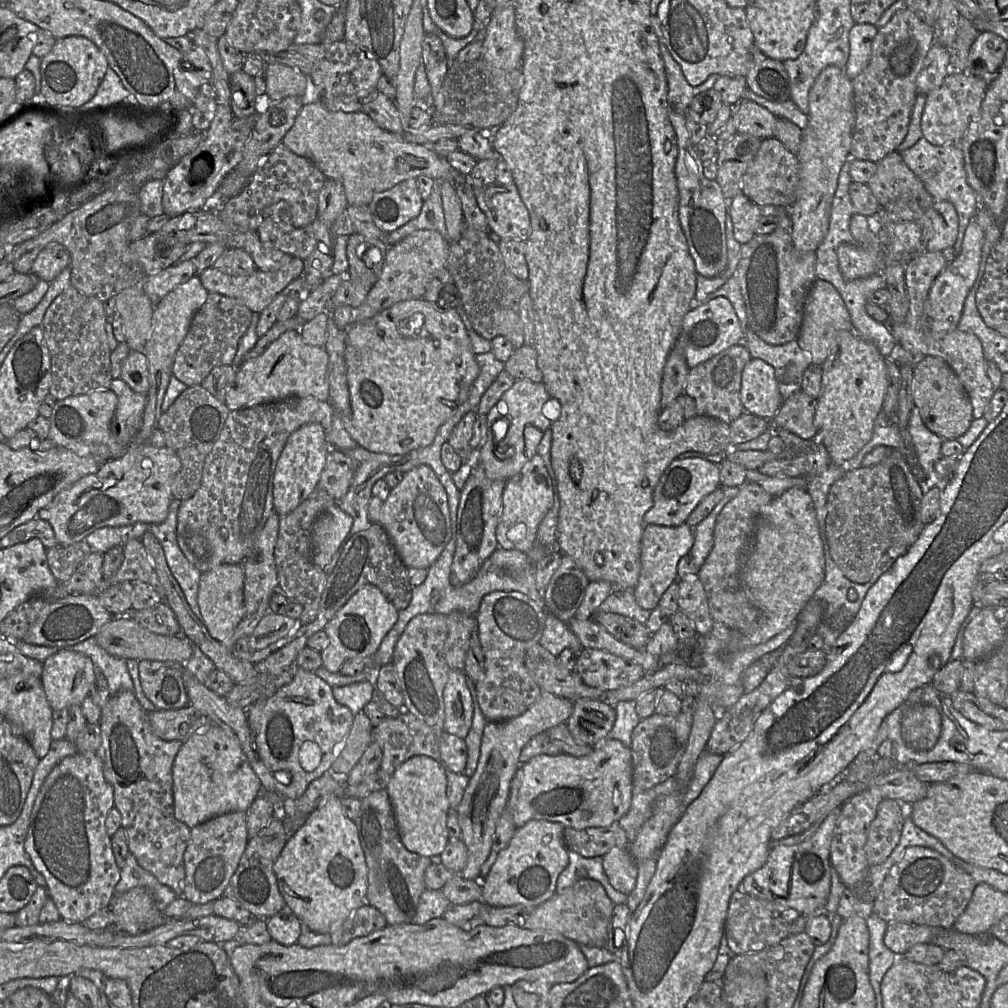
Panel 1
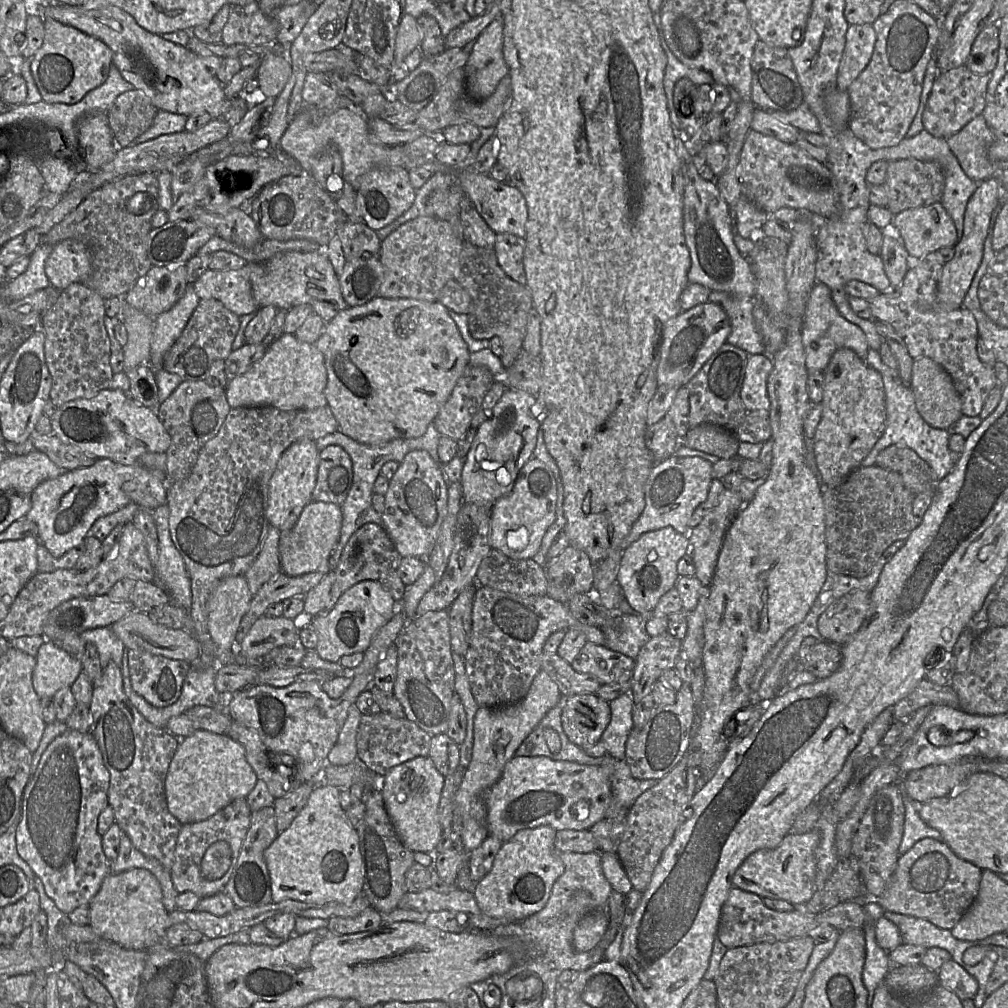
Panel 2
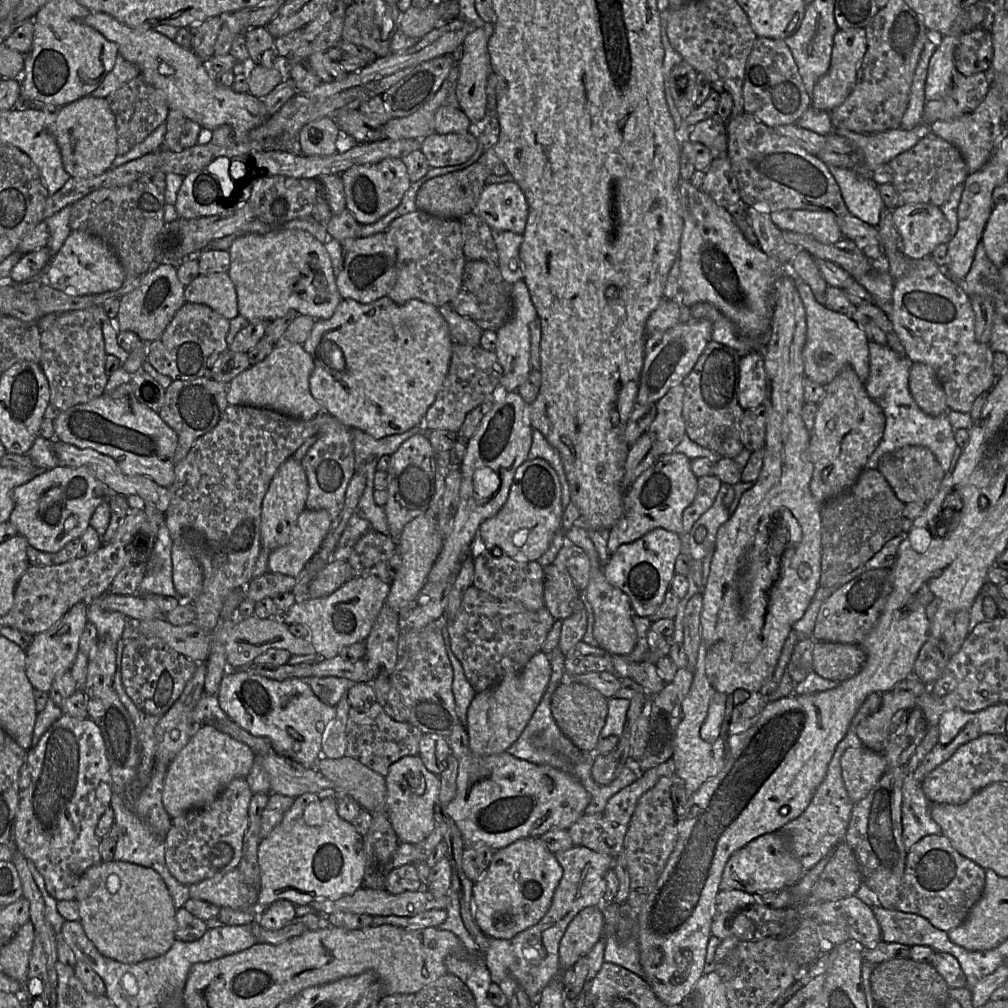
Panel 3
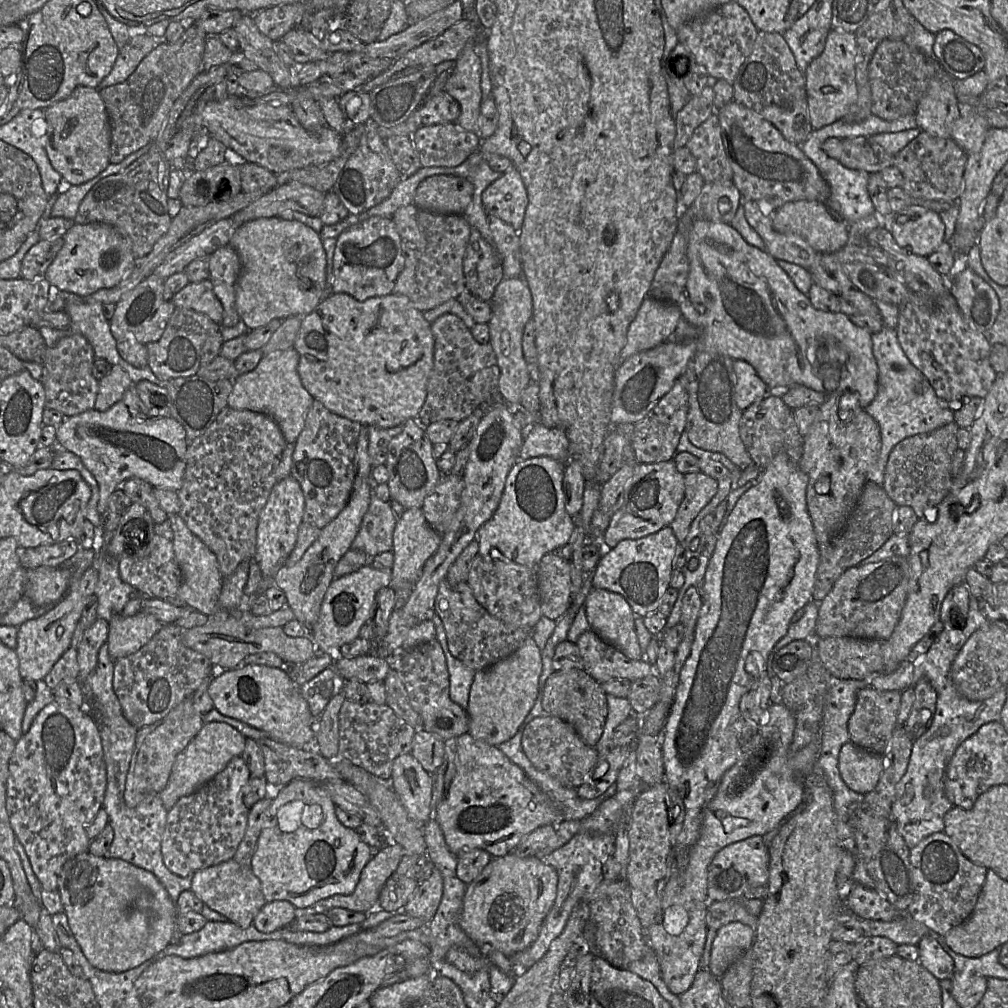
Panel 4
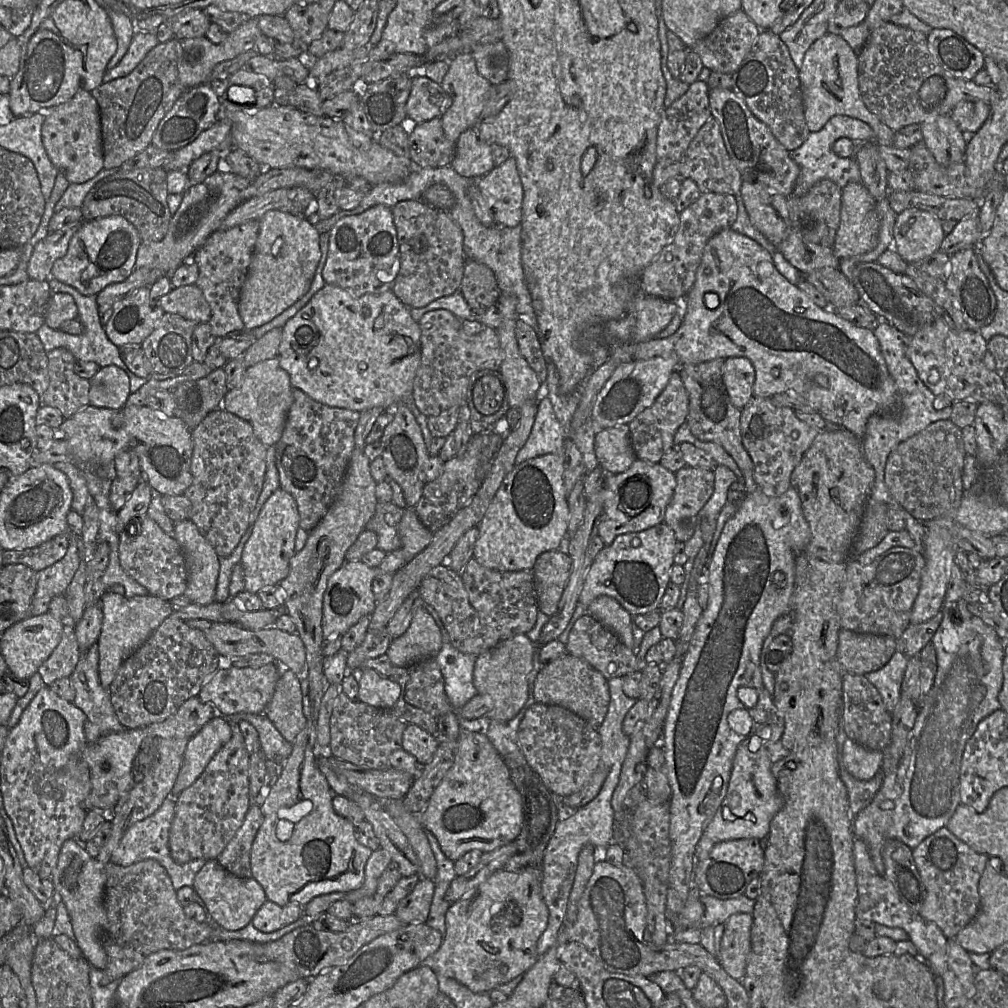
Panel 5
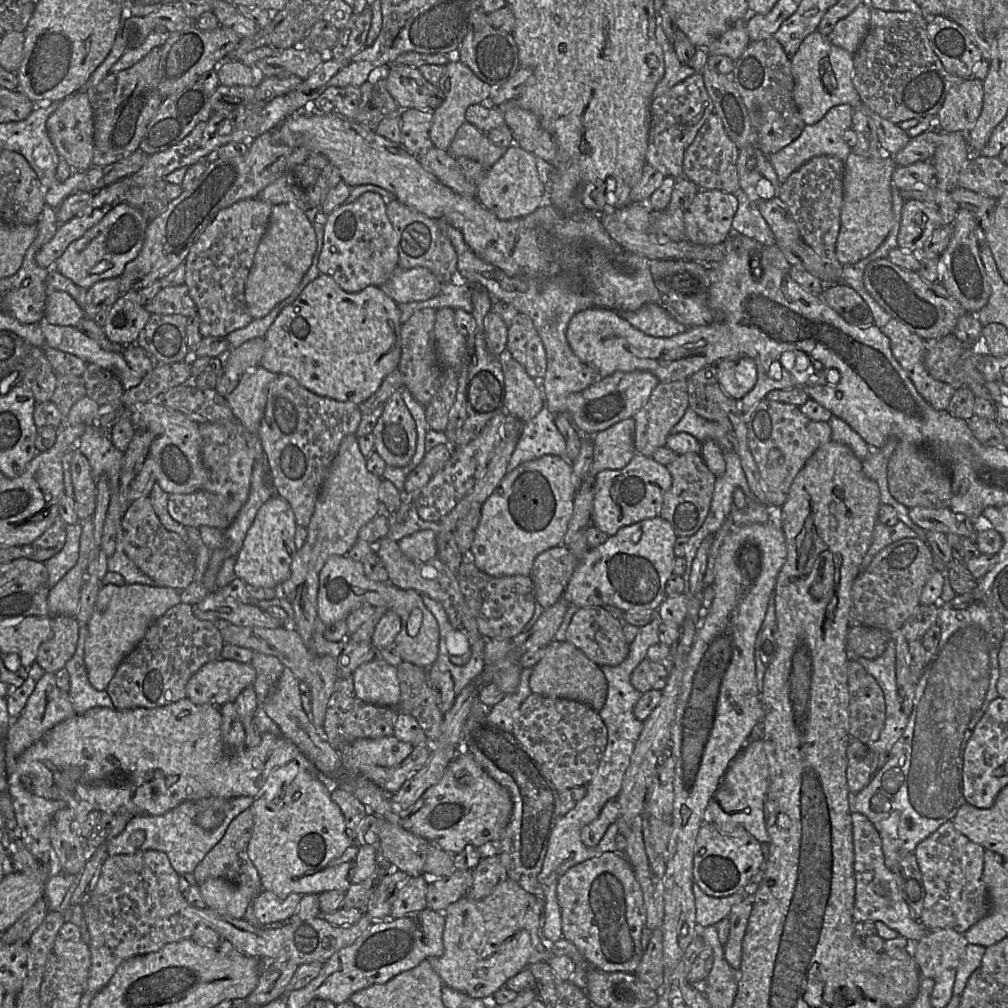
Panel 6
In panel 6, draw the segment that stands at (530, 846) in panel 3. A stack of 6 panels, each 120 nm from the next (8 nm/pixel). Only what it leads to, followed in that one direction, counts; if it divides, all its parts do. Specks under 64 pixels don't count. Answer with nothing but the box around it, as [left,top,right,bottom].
[427,878,550,998]

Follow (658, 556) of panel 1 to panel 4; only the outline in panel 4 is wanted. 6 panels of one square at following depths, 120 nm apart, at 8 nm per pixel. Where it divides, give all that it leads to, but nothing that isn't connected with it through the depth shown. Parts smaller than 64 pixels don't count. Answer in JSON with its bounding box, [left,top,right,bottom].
[592,526,678,617]

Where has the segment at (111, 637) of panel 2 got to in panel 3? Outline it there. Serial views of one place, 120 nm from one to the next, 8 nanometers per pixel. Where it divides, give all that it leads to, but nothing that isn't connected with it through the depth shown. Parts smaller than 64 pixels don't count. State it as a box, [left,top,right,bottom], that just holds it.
[87,602,131,646]

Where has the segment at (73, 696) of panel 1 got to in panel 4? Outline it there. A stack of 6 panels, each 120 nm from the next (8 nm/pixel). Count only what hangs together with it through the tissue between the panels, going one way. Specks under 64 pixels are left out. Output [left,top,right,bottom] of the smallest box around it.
[17,566,99,681]

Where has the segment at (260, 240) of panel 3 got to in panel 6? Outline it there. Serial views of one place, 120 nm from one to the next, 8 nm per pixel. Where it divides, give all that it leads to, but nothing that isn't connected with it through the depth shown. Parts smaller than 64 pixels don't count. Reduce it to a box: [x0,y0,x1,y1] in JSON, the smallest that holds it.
[245,204,316,320]

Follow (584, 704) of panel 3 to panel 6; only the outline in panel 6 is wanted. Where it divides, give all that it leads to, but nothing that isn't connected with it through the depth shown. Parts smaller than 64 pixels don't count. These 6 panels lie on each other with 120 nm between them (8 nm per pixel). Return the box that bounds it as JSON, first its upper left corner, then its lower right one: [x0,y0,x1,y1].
[529,640,608,713]

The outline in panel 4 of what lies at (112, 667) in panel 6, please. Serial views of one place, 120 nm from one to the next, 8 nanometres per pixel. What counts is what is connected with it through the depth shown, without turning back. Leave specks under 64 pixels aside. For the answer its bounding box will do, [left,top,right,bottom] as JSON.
[106,611,164,663]

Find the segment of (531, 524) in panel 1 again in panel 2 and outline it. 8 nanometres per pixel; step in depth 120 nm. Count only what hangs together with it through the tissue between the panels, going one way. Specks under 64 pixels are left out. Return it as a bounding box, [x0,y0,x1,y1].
[489,458,557,559]

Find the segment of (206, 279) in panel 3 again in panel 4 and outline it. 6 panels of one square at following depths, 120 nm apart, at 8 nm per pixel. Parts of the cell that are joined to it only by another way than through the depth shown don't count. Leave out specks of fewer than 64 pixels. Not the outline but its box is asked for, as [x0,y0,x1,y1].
[171,280,223,325]

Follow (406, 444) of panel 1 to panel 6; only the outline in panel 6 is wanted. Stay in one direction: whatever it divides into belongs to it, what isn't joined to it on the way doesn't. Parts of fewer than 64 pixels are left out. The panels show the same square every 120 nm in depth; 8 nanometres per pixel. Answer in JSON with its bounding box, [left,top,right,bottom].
[260,274,401,405]

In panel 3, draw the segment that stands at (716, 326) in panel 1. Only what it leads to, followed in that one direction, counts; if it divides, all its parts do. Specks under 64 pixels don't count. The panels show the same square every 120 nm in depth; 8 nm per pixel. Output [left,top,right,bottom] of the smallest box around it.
[636,319,712,405]

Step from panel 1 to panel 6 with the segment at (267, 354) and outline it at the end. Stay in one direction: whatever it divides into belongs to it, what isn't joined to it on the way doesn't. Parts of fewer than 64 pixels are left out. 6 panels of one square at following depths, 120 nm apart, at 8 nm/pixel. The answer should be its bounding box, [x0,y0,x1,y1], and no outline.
[226,366,278,436]

